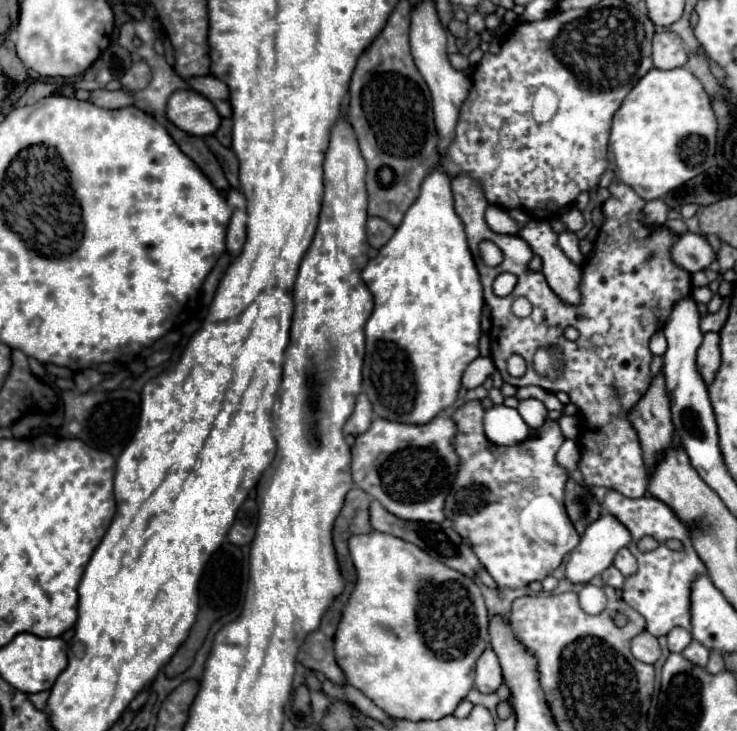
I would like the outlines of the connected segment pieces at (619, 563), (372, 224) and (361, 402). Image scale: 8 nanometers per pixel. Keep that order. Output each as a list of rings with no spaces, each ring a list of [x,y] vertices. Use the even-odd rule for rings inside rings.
[[[620,550],[618,554],[616,554],[616,558],[614,558],[614,566],[624,574],[624,576],[632,576],[632,574],[636,574],[636,570],[638,570],[638,566],[636,566],[636,558],[632,556],[632,552],[630,550]]]
[[[368,218],[368,242],[374,248],[382,248],[392,238],[394,226],[382,218]]]
[[[358,394],[356,408],[354,408],[352,416],[348,418],[348,422],[344,424],[344,432],[352,434],[352,436],[358,436],[364,430],[368,430],[368,426],[372,424],[372,418],[374,418],[374,410],[372,410],[372,404],[368,402],[368,396]]]

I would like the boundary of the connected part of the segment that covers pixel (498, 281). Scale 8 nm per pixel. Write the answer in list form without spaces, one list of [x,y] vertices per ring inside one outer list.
[[[502,273],[494,281],[493,290],[498,296],[507,296],[512,292],[517,283],[517,278],[511,273]]]

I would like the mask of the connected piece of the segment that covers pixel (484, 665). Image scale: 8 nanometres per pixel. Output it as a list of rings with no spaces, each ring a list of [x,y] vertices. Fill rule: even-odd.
[[[486,648],[484,654],[476,662],[474,686],[476,686],[478,692],[490,694],[490,692],[496,692],[502,682],[504,680],[502,680],[502,668],[500,668],[498,656],[494,654],[492,648]]]

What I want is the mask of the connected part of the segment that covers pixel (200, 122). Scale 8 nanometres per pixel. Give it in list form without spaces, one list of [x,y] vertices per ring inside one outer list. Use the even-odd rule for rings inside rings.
[[[178,90],[168,100],[168,120],[192,136],[212,136],[220,126],[220,116],[212,102],[194,90]]]

